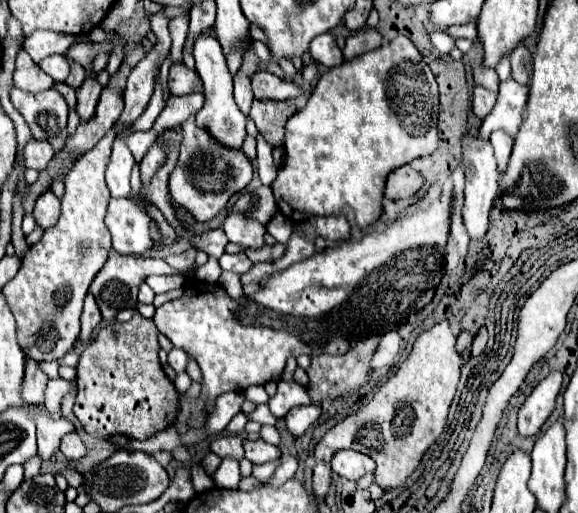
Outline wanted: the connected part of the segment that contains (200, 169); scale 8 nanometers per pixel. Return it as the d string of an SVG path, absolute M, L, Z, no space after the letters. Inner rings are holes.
M190 115L180 125L180 131L182 131L180 155L168 181L170 197L174 203L188 207L188 211L192 211L192 217L196 221L210 221L226 207L228 199L234 193L242 191L252 181L254 167L242 149L226 147L212 135L208 135L208 129L198 127L196 115Z

